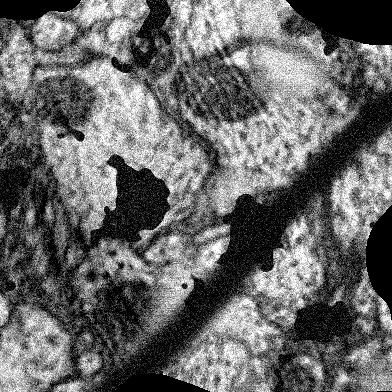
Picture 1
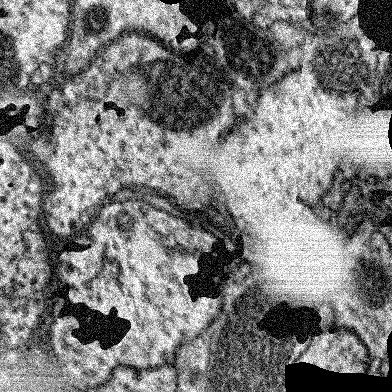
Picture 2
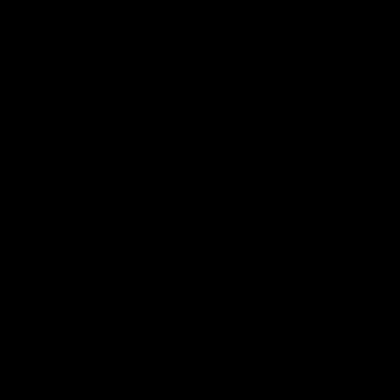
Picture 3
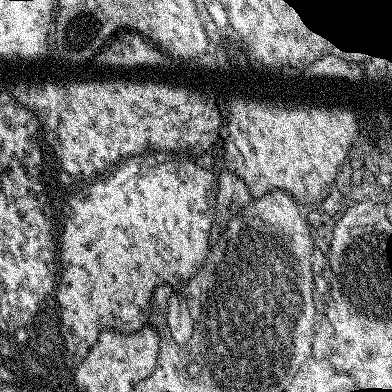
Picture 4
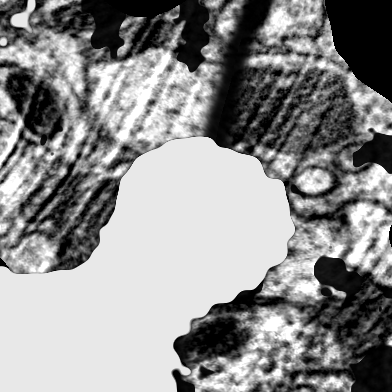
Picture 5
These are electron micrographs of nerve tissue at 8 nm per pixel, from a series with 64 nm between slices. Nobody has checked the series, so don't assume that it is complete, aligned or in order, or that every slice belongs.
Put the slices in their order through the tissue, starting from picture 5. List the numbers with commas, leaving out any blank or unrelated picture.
5, 4, 2, 1

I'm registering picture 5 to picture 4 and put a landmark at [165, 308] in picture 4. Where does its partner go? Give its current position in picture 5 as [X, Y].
[311, 196]

